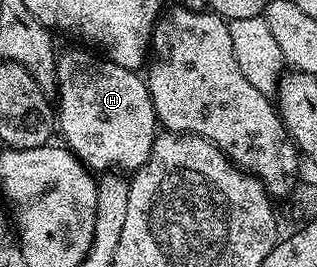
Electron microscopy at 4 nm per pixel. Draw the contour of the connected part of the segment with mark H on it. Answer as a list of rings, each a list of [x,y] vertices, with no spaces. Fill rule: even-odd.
[[[62,50],[57,57],[55,123],[59,128],[59,135],[65,138],[62,139],[64,146],[94,173],[137,171],[149,160],[153,143],[159,134],[157,114],[149,96],[149,87],[137,71],[123,69],[123,65],[115,65],[92,50],[81,50],[85,51]]]

